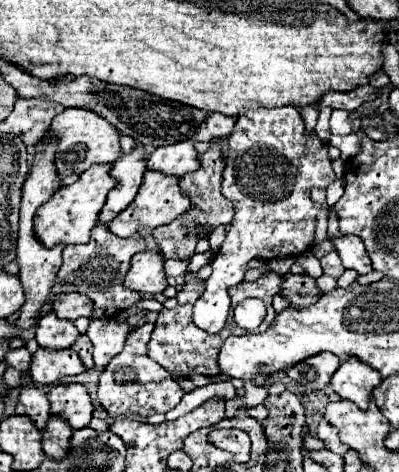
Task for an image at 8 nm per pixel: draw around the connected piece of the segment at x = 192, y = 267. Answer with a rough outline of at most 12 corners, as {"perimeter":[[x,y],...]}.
{"perimeter":[[211,252],[195,254],[187,272],[197,272],[203,264],[211,262]]}

